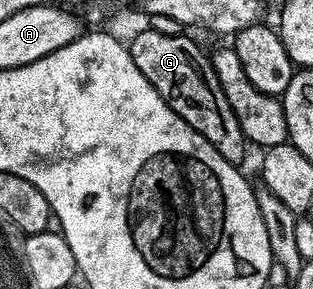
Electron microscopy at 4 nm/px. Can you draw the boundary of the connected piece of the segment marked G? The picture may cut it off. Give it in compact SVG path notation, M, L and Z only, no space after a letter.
M146 30L127 43L134 64L146 80L162 96L162 100L172 111L190 124L210 143L215 150L233 164L240 164L244 158L246 139L222 88L218 84L216 74L210 69L209 63L200 55L200 50L180 34L163 34Z

